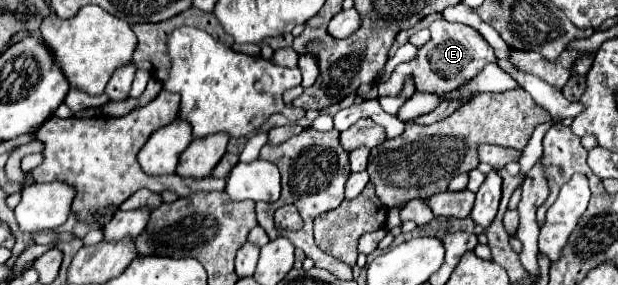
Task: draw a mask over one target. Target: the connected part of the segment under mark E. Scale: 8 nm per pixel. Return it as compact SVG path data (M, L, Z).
M437 19L429 25L429 31L431 31L431 41L425 43L417 51L417 57L413 57L407 63L397 65L397 69L391 73L391 77L385 83L379 83L379 95L397 97L403 91L407 77L413 77L415 89L421 93L445 95L445 93L457 89L459 85L463 85L465 81L473 79L487 63L497 61L491 45L469 25Z

